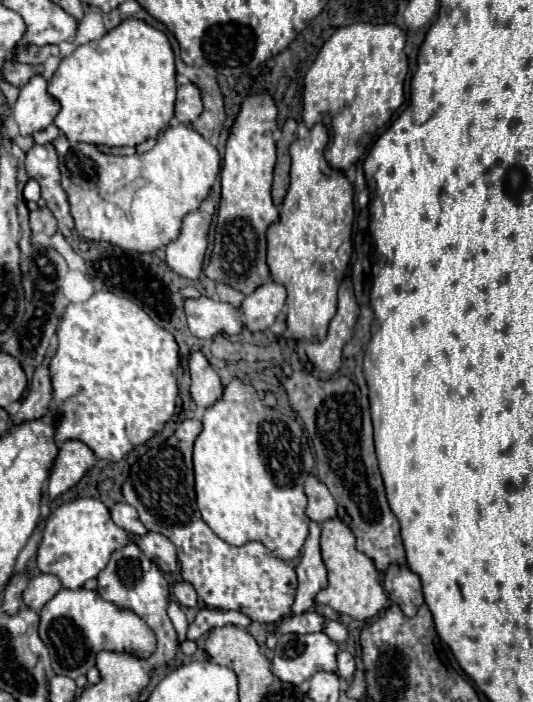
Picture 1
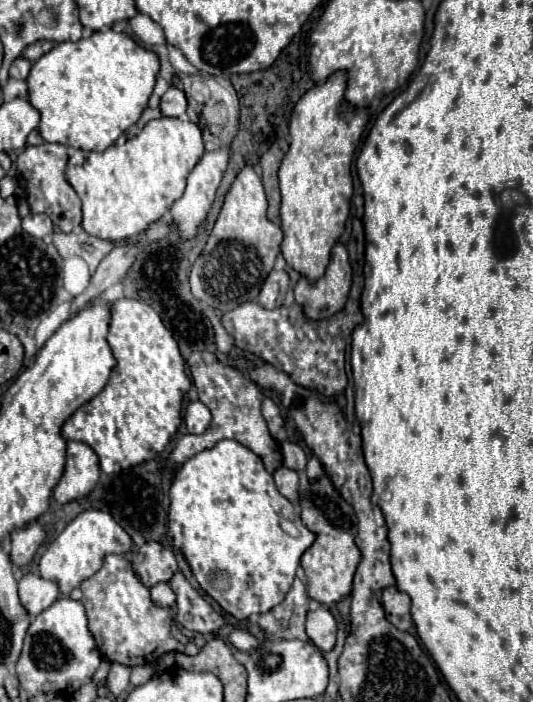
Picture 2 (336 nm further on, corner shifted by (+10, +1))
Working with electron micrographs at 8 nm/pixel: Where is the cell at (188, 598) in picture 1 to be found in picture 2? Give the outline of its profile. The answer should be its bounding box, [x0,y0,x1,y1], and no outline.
[150,583,176,607]

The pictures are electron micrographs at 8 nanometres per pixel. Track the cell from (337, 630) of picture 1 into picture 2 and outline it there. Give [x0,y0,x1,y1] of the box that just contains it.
[228,629,258,651]

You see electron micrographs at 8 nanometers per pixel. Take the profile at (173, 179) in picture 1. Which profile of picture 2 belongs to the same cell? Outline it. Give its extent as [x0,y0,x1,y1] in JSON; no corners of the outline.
[66,117,204,241]

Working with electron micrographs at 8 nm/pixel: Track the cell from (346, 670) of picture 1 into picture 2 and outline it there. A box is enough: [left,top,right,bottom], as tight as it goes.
[306,607,336,651]

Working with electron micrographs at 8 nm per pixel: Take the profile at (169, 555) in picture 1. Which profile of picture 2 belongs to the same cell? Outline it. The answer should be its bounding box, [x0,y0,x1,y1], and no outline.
[170,571,224,633]

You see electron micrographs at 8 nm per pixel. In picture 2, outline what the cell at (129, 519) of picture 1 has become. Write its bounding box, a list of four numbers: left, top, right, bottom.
[136,541,178,587]

